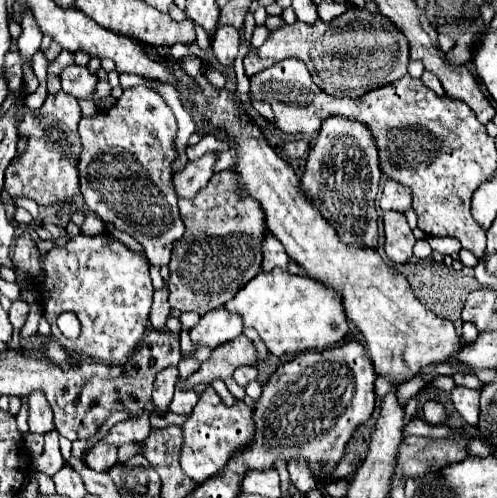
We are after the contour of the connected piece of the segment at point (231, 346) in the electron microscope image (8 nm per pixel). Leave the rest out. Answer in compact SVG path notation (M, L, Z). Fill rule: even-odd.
M237 336L231 342L217 346L211 354L211 360L201 364L201 370L191 374L187 380L177 380L179 388L191 390L197 384L211 384L215 378L229 378L239 366L255 366L257 364L257 350L255 344L247 336Z

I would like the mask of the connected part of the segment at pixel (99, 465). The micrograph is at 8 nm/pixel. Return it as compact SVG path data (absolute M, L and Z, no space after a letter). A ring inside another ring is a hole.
M97 442L85 456L85 464L95 472L107 472L117 462L117 446Z

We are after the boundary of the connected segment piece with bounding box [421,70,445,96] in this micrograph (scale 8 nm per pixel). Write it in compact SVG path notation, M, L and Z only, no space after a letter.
M423 72L423 76L421 76L421 80L423 80L423 84L427 86L427 88L431 88L437 96L445 96L445 90L443 90L443 86L441 86L441 82L439 82L439 78L433 74L433 72Z

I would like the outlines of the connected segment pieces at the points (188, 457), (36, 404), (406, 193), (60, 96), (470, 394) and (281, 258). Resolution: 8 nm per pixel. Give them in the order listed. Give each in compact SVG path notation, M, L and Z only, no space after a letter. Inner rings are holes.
M209 386L193 408L189 420L183 424L185 442L181 448L181 468L193 480L207 480L219 472L219 468L223 468L239 448L247 446L253 434L255 424L251 420L251 408L243 400L237 400L233 406L225 406L219 394Z
M31 392L27 398L29 404L29 432L33 434L47 434L53 430L53 412L51 406L45 398L45 394L39 392Z
M387 180L383 186L383 194L379 200L381 210L397 210L405 212L411 206L411 190L395 180Z
M57 92L55 96L47 96L43 108L37 114L33 114L25 106L25 118L19 122L19 134L27 136L29 144L27 144L27 150L11 162L11 168L7 168L5 190L11 196L27 196L27 198L35 200L39 206L51 206L63 198L71 198L71 196L79 194L79 176L77 176L77 156L79 156L77 124L79 124L79 120L81 120L79 104L73 96L69 96L65 92Z
M453 388L451 400L455 410L463 416L463 420L471 426L477 424L479 418L479 390L469 390L469 388Z
M267 234L261 242L261 250L263 250L263 270L273 270L277 266L281 270L287 270L289 256L287 256L283 244L279 244L279 240L275 240L275 236Z

